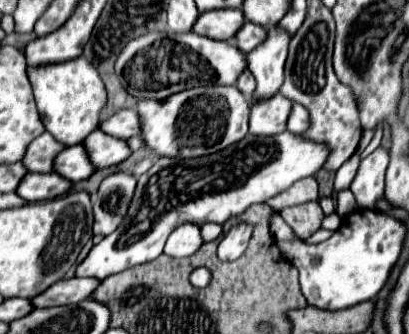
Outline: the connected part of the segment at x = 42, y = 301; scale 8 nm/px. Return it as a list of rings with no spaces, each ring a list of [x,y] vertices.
[[[71,277],[61,279],[59,283],[51,285],[39,299],[33,299],[37,309],[53,307],[53,305],[67,305],[67,303],[79,303],[93,295],[93,291],[99,287],[101,279],[95,277]]]

